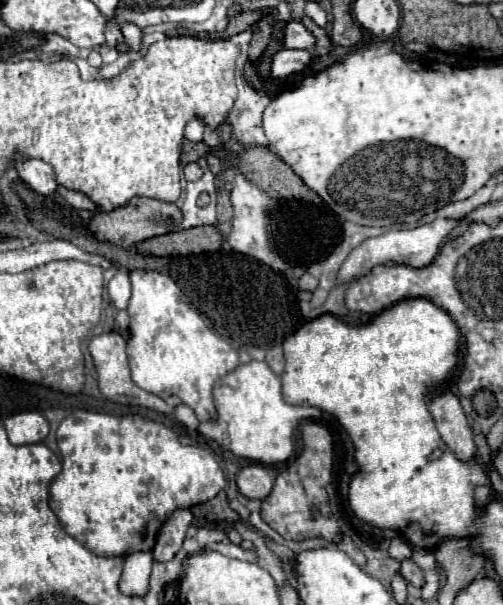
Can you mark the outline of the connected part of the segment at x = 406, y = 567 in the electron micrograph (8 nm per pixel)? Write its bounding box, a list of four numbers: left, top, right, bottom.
[400,557,424,587]

